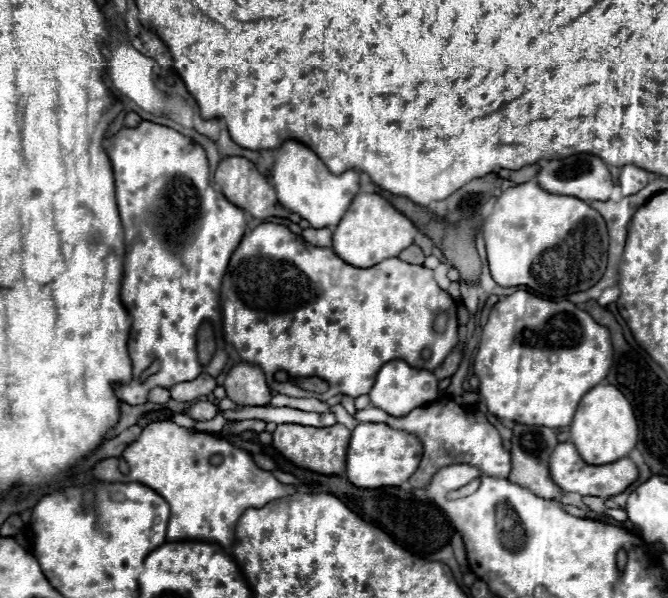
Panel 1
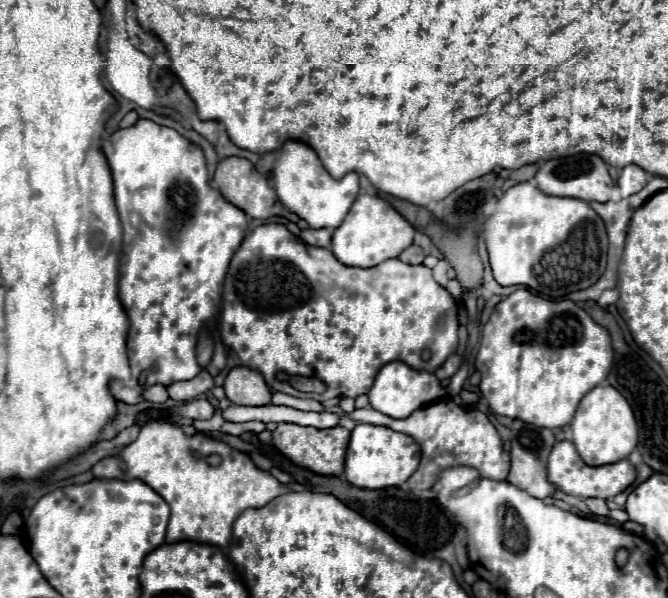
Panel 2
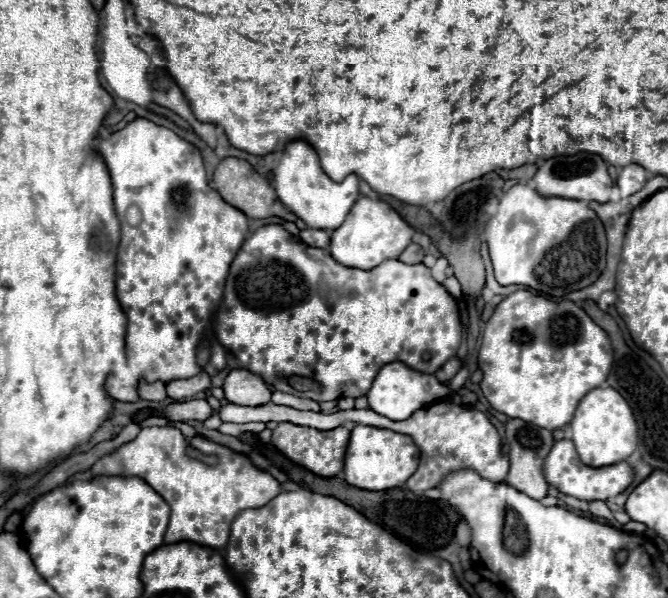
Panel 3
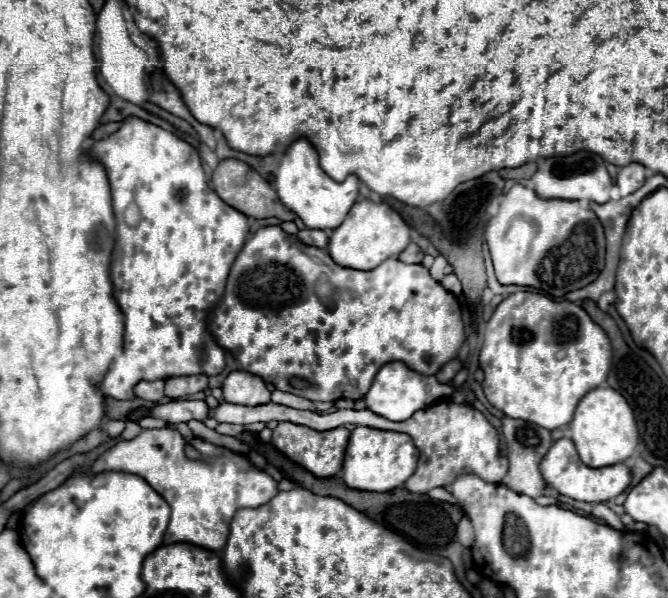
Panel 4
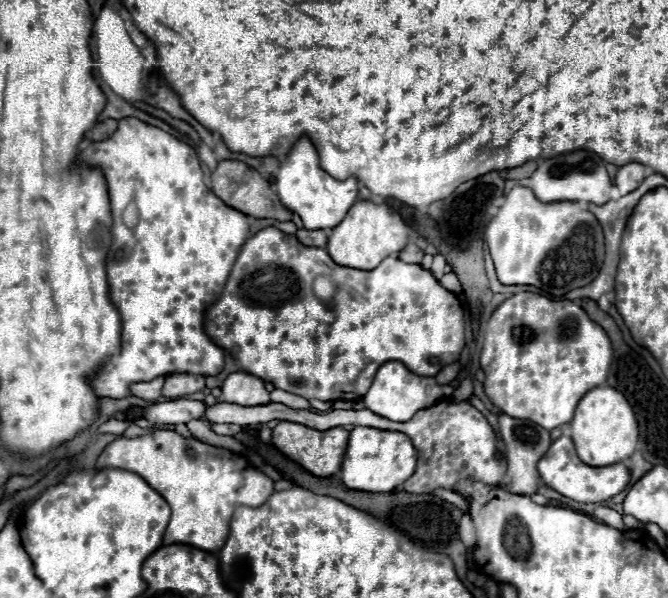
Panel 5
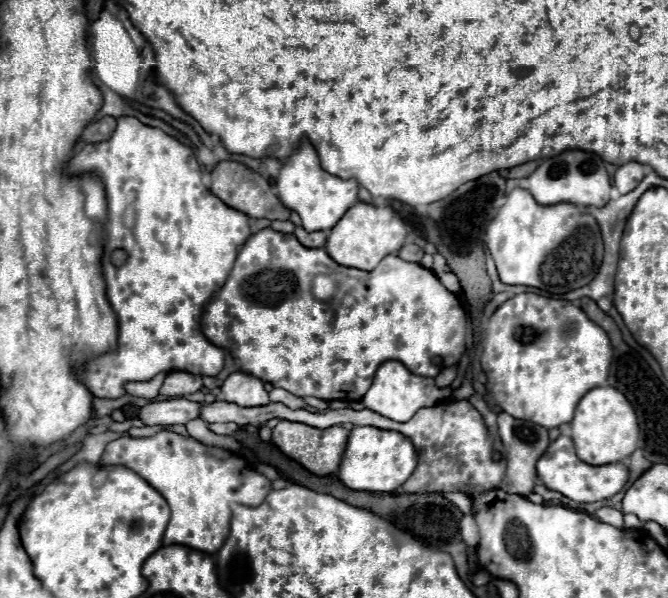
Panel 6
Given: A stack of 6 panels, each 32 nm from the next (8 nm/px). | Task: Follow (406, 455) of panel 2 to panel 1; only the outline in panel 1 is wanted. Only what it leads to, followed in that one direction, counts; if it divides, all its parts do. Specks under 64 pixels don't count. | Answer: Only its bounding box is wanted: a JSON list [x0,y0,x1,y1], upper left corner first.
[346,424,422,488]

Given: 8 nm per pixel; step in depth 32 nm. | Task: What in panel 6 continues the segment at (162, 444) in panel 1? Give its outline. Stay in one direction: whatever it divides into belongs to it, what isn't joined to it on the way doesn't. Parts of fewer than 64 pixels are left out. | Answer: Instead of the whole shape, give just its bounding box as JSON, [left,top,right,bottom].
[98,432,272,552]

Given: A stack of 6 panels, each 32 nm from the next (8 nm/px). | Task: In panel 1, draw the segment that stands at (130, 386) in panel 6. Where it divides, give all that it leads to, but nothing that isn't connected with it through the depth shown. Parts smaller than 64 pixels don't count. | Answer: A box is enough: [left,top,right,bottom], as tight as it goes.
[148,386,170,404]

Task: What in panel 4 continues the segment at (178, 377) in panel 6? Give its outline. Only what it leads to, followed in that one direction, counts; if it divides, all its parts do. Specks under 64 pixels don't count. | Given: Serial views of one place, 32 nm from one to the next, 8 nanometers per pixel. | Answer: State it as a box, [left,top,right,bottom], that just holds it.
[164,374,208,398]

